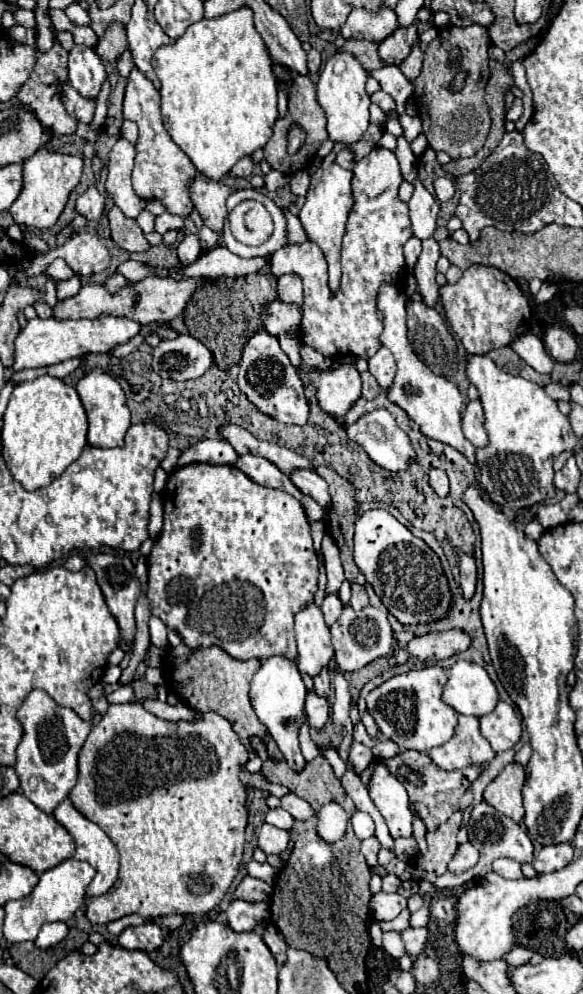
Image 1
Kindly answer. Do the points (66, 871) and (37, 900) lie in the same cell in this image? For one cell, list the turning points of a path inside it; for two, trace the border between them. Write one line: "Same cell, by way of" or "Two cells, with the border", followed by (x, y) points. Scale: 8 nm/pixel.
Same cell, by way of (56, 890)

